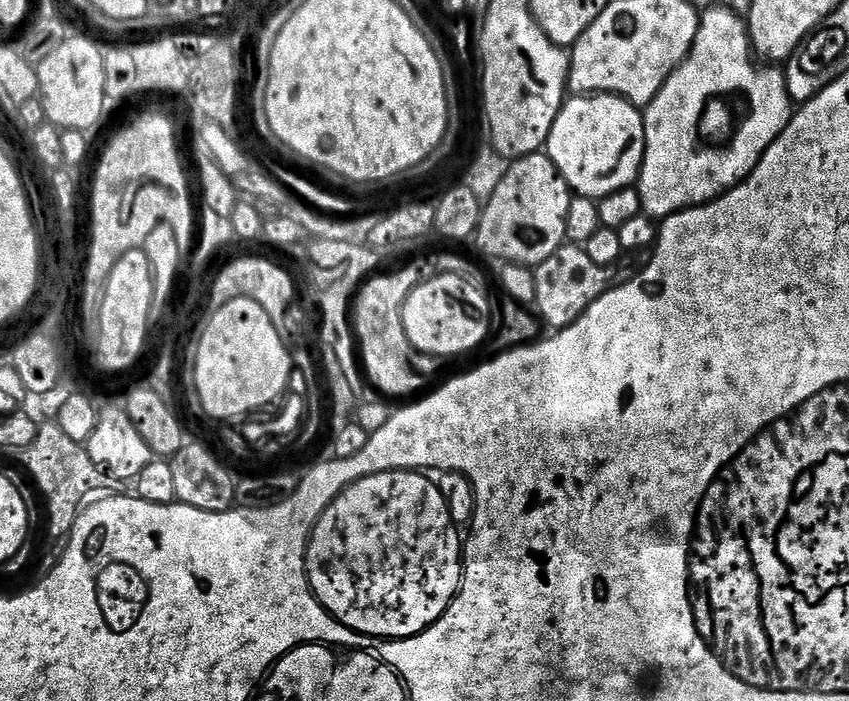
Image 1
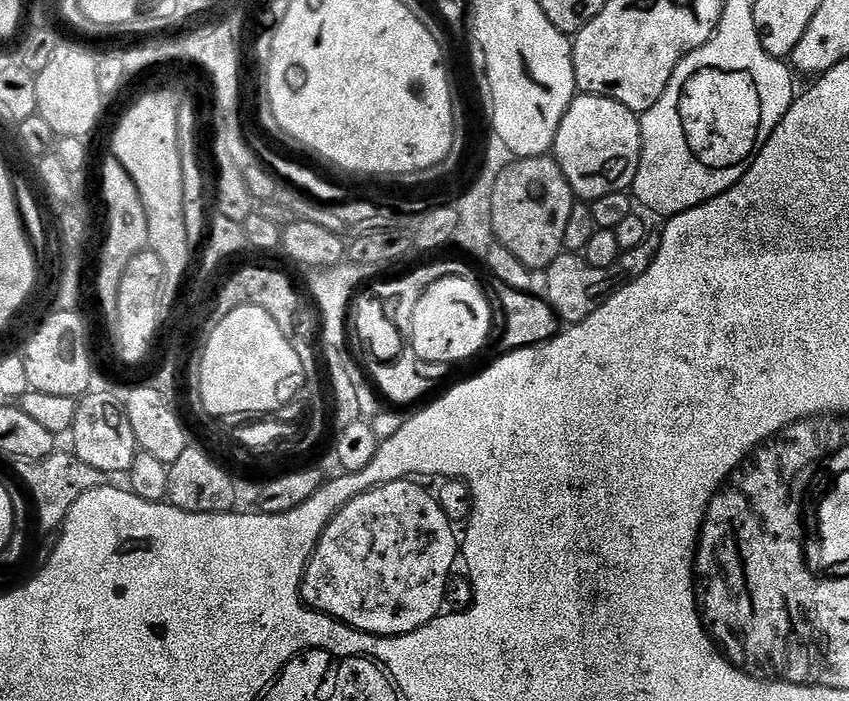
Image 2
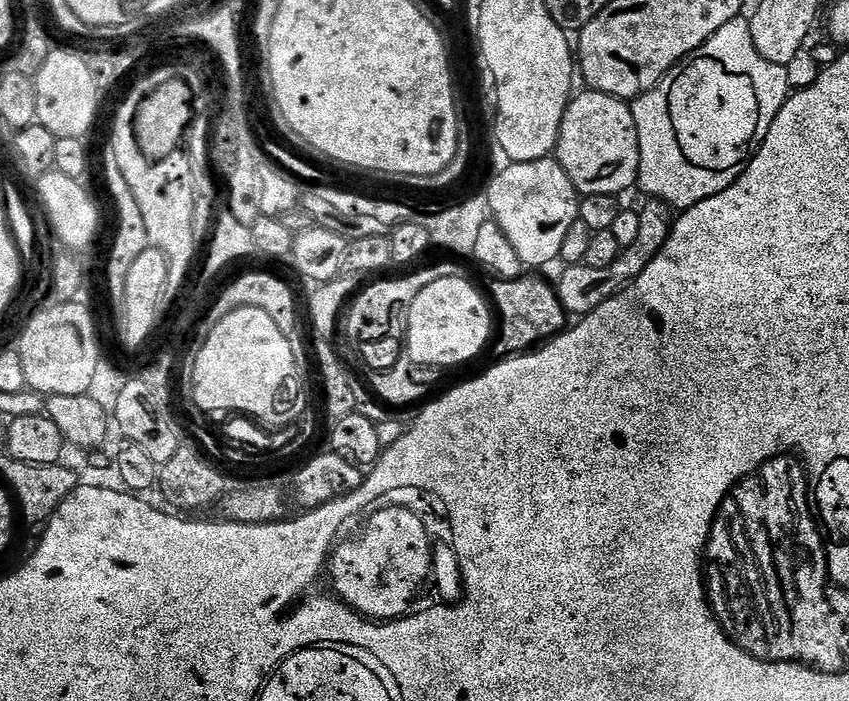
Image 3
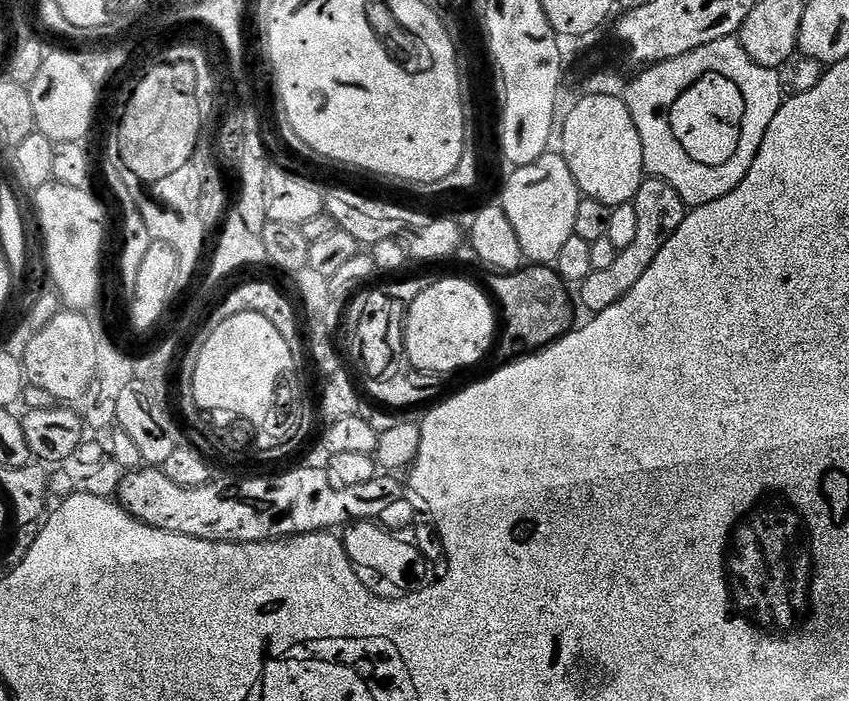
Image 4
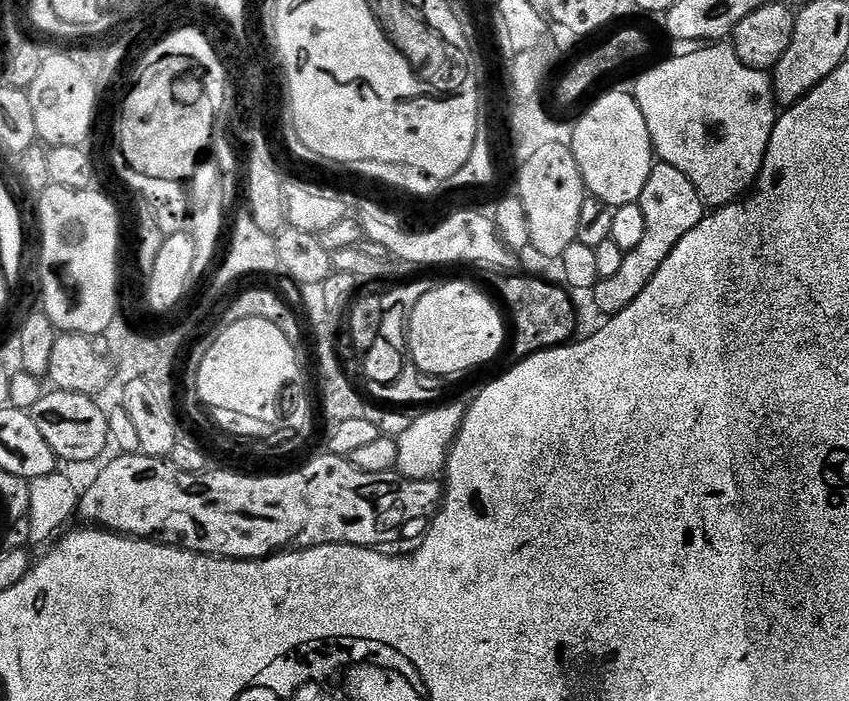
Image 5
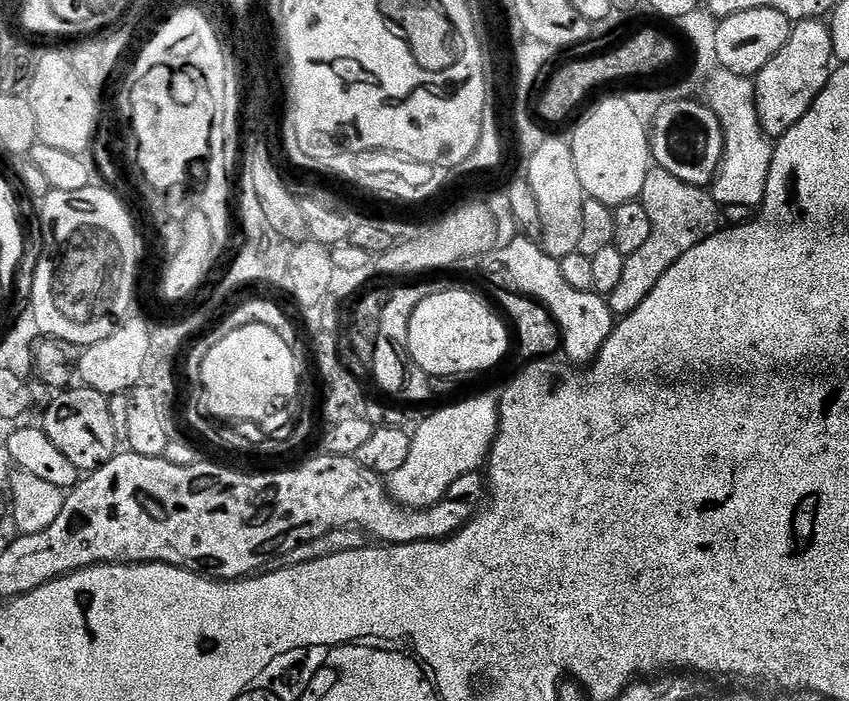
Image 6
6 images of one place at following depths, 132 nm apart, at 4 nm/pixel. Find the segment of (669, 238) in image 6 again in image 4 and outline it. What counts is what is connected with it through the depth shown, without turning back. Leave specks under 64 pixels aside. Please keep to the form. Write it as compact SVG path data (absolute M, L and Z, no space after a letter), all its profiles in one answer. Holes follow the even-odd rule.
M645 179L634 203L638 214L638 238L634 238L634 242L630 242L630 246L617 255L614 266L610 266L610 270L592 272L590 278L586 278L578 286L579 303L581 300L589 308L589 313L595 314L614 306L636 285L638 278L642 278L642 274L650 270L652 259L665 240L676 233L678 226L682 226L686 215L686 205L678 190L674 190L674 186L670 186L664 180Z

